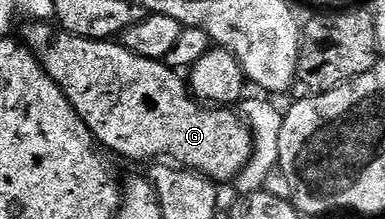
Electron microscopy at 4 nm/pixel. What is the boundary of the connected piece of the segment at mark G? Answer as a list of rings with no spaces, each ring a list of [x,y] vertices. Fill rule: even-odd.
[[[28,20],[25,25],[22,43],[40,59],[46,74],[50,74],[62,94],[66,94],[70,106],[74,106],[82,122],[86,122],[92,132],[93,141],[109,153],[117,152],[128,160],[147,162],[157,158],[171,158],[177,165],[200,173],[213,182],[235,181],[250,162],[253,134],[241,113],[228,106],[205,106],[192,95],[185,77],[183,80],[180,77],[183,75],[177,69],[168,67],[163,60],[142,58],[120,42],[78,38],[69,32],[57,31],[52,40],[53,25],[48,22]]]

